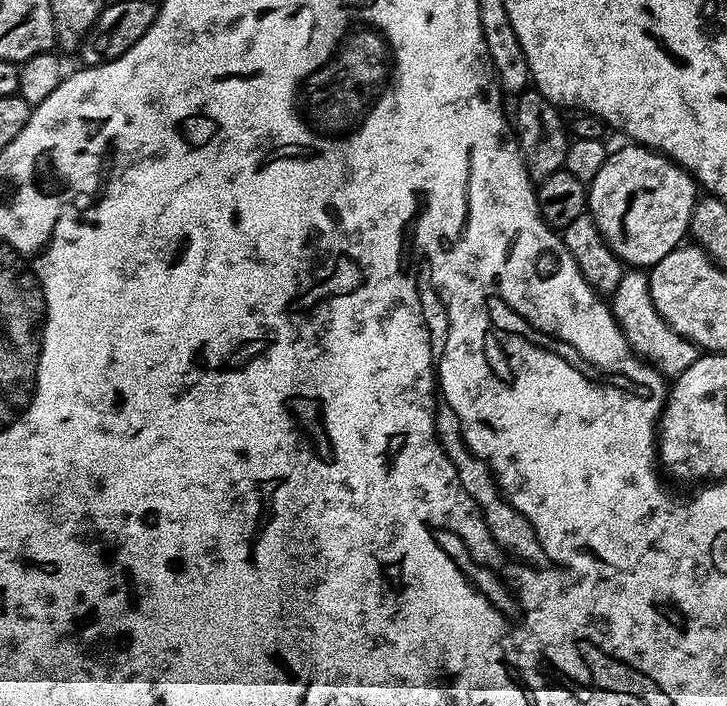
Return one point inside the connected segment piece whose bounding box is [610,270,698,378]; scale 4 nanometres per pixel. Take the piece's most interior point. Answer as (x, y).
(651, 338)

